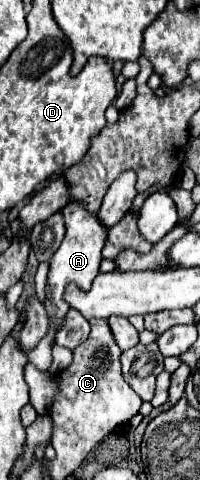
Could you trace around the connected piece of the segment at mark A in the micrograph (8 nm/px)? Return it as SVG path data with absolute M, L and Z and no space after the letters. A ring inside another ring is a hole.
M69 202L63 210L65 216L65 228L67 234L59 246L59 250L53 254L51 262L49 262L49 286L51 286L51 298L45 302L45 310L49 316L55 316L57 326L61 324L61 320L65 318L65 314L69 312L67 302L63 300L63 292L67 288L67 284L77 282L79 288L89 290L93 278L99 274L99 262L101 262L101 248L107 240L107 228L101 224L97 214L91 214L87 208L81 208L81 204L73 204Z

